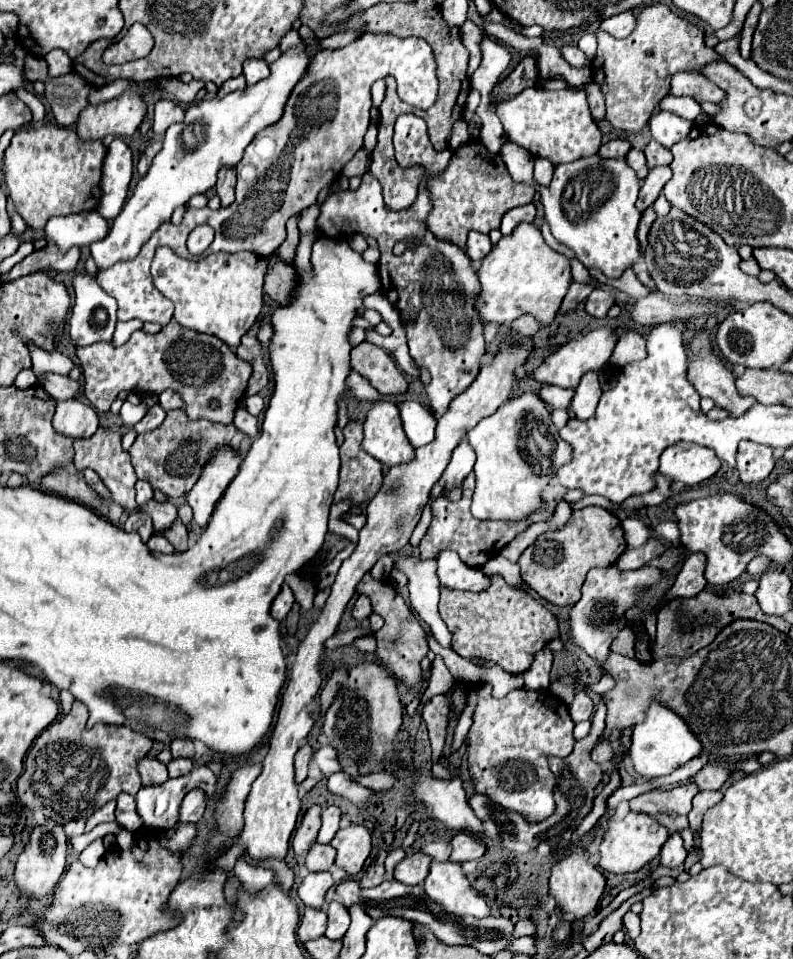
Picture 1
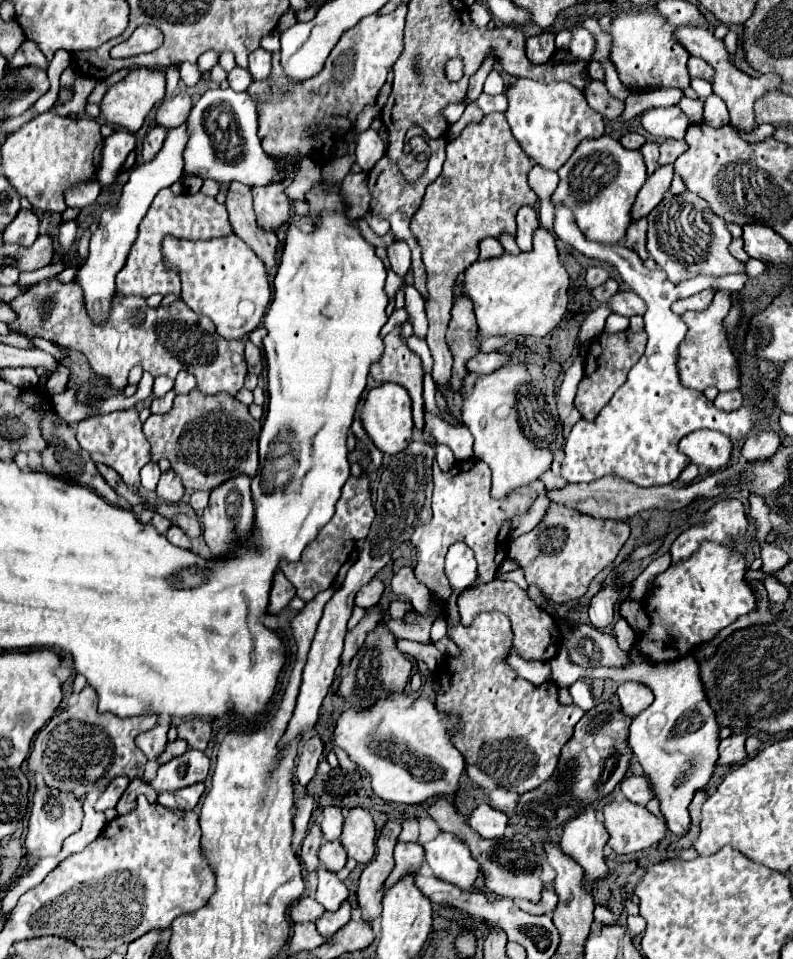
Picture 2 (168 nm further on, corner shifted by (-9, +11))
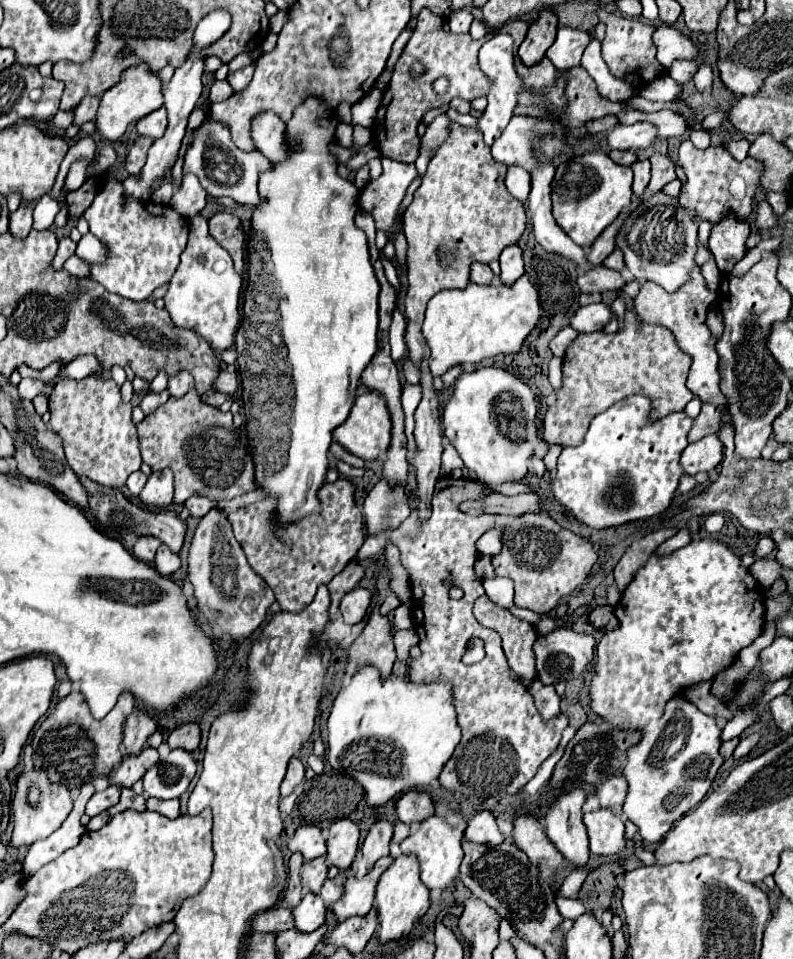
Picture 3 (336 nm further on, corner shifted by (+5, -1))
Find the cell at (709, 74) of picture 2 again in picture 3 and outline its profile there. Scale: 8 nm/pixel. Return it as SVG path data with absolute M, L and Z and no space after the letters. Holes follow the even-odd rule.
M678 60L668 68L668 76L674 78L678 84L684 84L688 80L694 78L694 74L698 72L698 60Z

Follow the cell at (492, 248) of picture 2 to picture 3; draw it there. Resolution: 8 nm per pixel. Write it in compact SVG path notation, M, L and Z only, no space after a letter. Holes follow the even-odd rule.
M480 262L472 264L472 278L470 278L470 280L472 280L474 284L488 286L488 284L492 282L492 278L494 278L494 274L492 274L492 270L490 270L488 264L480 264Z

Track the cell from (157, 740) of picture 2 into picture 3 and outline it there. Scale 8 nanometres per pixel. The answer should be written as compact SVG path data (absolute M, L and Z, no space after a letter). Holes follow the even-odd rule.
M134 710L126 718L124 726L124 748L128 754L138 754L146 746L146 738L156 732L156 722L142 710Z

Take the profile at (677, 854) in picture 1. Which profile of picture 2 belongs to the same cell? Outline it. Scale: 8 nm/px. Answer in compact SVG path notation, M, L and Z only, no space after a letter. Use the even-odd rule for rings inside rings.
M561 645L558 654L549 661L551 680L558 687L569 688L581 678L610 678L622 684L626 681L644 682L654 692L654 704L640 712L630 724L630 738L628 744L638 758L640 766L644 768L646 778L650 780L656 798L660 800L660 810L666 818L668 830L676 836L684 836L690 828L690 814L688 804L692 802L694 794L702 790L712 772L718 758L718 722L714 710L710 708L702 682L698 676L698 664L694 660L688 662L672 662L650 666L648 662L640 660L638 664L624 668L596 667L585 668L569 661L566 648Z

